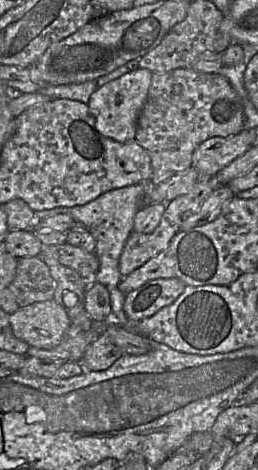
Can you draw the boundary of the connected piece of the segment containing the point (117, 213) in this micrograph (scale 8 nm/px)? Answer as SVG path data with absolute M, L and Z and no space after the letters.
M140 182L138 184L113 189L101 194L99 197L85 205L56 207L34 212L35 220L42 220L58 214L67 214L75 221L82 222L86 225L87 230L95 239L94 254L99 261L98 271L92 281L101 283L108 289L111 306L111 320L124 328L133 329L133 324L129 322L123 311L126 294L119 290L119 283L123 278L119 271L119 261L124 245L130 233L133 231L134 217L141 207L141 200L145 196L148 198L148 184L148 182Z

